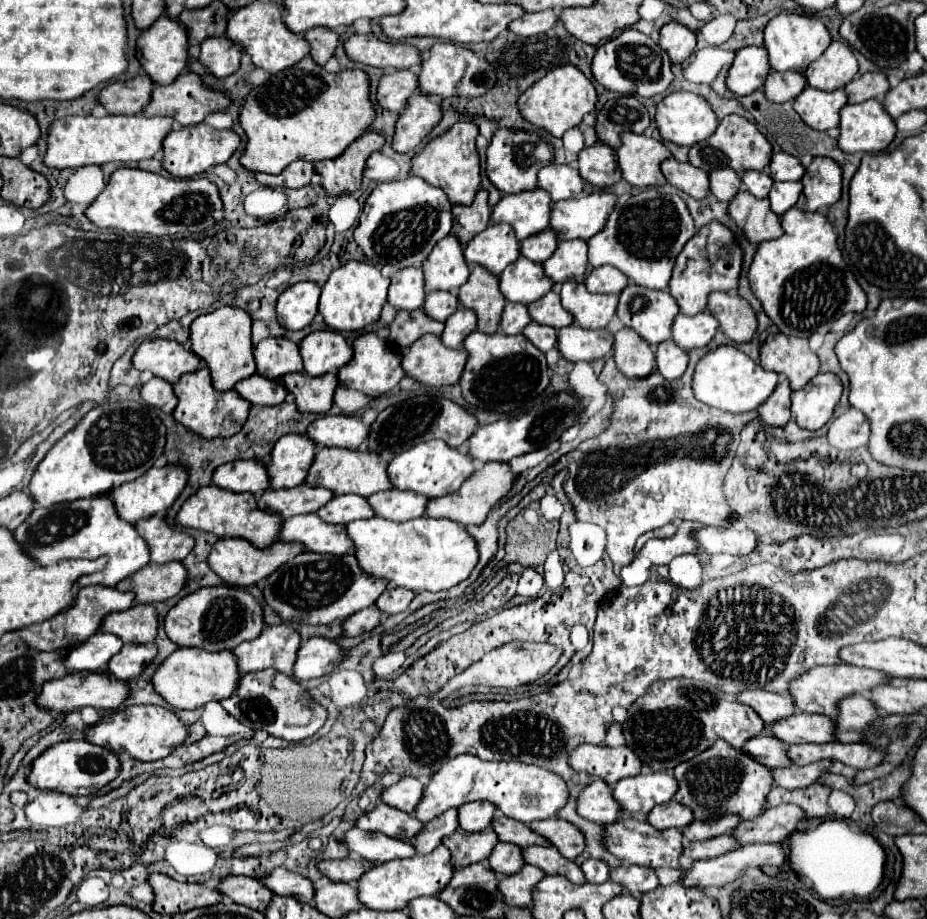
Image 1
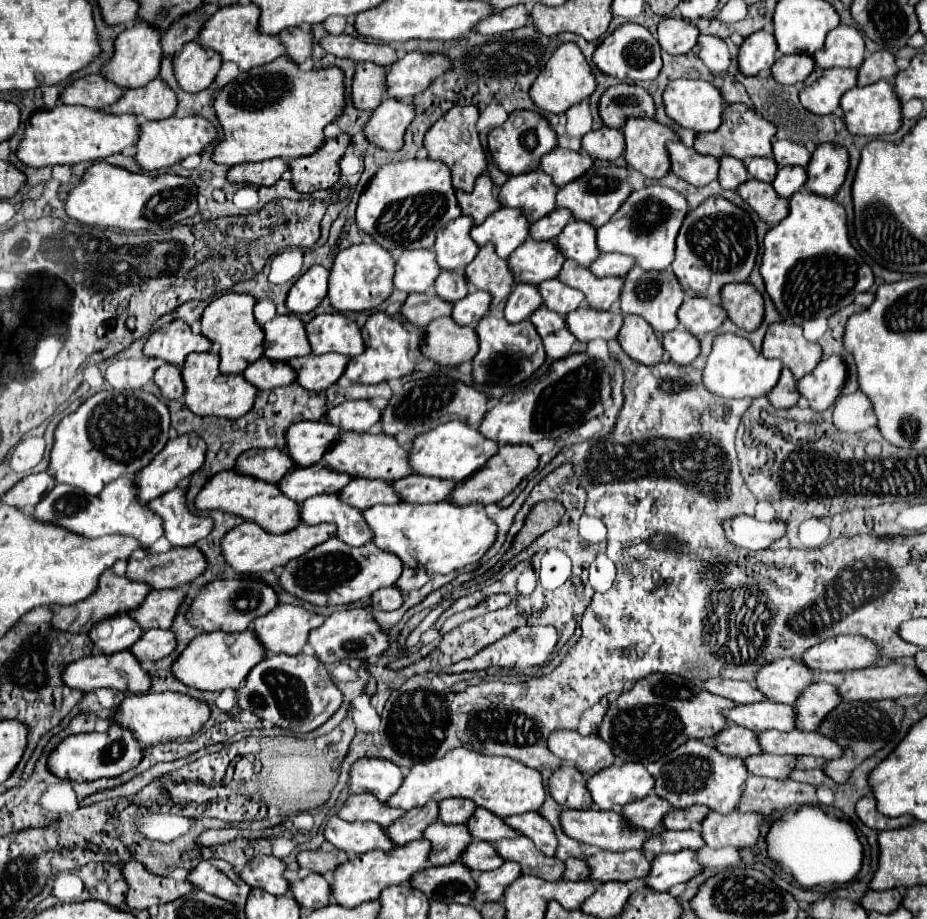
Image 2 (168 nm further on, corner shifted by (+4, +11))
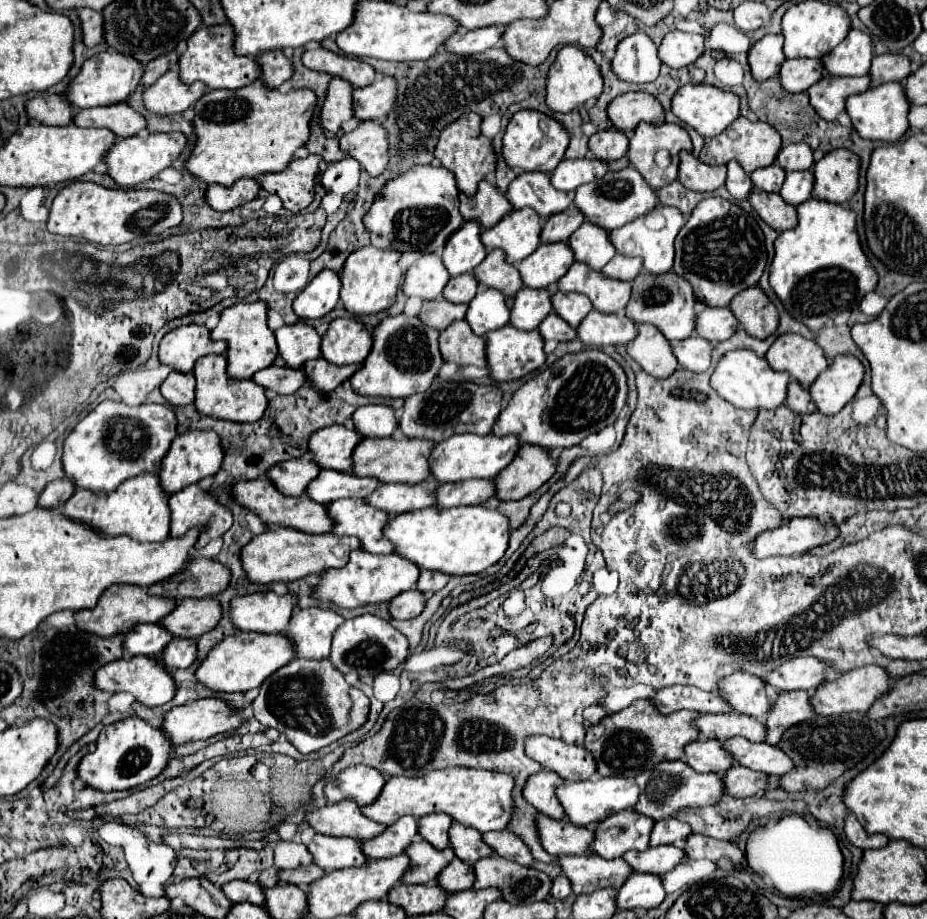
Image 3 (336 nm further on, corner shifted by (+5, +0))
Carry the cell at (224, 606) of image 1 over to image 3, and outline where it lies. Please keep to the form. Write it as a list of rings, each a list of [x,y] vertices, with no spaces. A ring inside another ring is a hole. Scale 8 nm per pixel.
[[[273,590],[231,600],[231,622],[239,632],[283,632],[297,604],[293,594],[277,596]]]

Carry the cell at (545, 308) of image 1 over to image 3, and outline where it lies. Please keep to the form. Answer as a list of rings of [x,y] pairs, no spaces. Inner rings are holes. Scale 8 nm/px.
[[[553,292],[551,294],[551,302],[553,302],[553,312],[557,316],[561,316],[563,320],[567,320],[567,324],[571,324],[571,328],[577,328],[579,322],[591,312],[591,302],[587,296],[583,294],[565,294],[565,292]]]

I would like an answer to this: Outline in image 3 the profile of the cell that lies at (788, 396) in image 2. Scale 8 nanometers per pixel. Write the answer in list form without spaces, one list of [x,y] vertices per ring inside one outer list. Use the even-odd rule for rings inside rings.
[[[791,380],[787,386],[787,400],[785,406],[791,408],[797,414],[809,414],[815,410],[815,404],[811,402],[811,396],[805,388],[801,388],[801,384],[797,380]]]

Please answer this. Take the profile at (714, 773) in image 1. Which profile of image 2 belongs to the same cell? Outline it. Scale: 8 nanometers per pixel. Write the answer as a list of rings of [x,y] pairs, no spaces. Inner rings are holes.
[[[700,739],[686,741],[666,757],[650,763],[648,773],[654,777],[652,793],[660,799],[666,799],[672,807],[684,809],[698,803],[718,813],[730,813],[736,809],[736,801],[740,801],[740,793],[748,777],[748,771],[744,769],[740,757],[716,753],[716,749],[712,749],[712,743]]]

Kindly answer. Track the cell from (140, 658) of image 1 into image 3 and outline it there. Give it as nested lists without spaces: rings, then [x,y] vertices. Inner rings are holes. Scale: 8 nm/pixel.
[[[173,638],[171,644],[167,644],[167,648],[153,658],[157,658],[167,670],[187,668],[197,658],[197,644],[191,638]]]

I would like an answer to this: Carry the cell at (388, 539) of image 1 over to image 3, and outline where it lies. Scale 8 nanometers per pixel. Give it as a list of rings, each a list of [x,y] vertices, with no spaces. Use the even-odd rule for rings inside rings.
[[[431,506],[389,518],[383,528],[383,536],[393,544],[395,554],[413,562],[421,570],[465,576],[487,570],[505,554],[509,542],[509,522],[495,508],[487,506],[457,506],[447,510]]]

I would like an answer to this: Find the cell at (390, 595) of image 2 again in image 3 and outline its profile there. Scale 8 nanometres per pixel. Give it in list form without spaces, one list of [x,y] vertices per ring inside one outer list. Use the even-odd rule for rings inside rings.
[[[407,590],[389,600],[389,614],[395,620],[409,620],[421,614],[425,606],[425,596],[419,590]]]

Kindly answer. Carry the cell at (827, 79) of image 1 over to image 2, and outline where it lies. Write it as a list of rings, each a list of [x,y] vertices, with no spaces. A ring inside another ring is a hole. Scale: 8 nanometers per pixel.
[[[838,25],[826,35],[826,43],[822,49],[814,53],[816,65],[830,67],[854,67],[858,69],[864,61],[864,37],[856,27]]]

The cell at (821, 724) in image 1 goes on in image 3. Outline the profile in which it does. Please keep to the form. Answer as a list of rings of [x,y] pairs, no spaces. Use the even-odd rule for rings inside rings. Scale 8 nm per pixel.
[[[727,712],[727,714],[701,714],[695,720],[695,726],[705,738],[735,738],[743,736],[751,742],[763,742],[765,740],[765,722],[755,720],[753,716],[743,716],[737,712]]]

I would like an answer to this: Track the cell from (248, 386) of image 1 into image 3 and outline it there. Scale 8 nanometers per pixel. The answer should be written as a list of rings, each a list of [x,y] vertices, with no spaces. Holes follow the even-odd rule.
[[[269,366],[259,372],[255,372],[253,382],[261,384],[267,390],[273,390],[277,394],[291,394],[297,392],[305,384],[305,372],[303,370],[293,370],[293,368],[279,368],[279,366]]]

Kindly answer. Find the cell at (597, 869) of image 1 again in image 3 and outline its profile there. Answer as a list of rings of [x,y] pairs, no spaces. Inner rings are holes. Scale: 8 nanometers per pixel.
[[[565,876],[555,878],[555,880],[553,880],[553,888],[551,888],[551,896],[563,900],[563,898],[567,898],[569,894],[571,894],[571,884],[569,884],[569,880],[567,880]]]

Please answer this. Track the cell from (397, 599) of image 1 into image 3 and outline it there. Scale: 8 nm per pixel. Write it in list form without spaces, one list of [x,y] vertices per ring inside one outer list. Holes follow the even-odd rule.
[[[421,570],[419,580],[417,580],[417,588],[419,588],[419,592],[423,592],[423,594],[429,594],[429,592],[433,594],[433,592],[441,590],[441,588],[447,584],[447,580],[449,580],[449,576],[441,574],[441,572]]]

